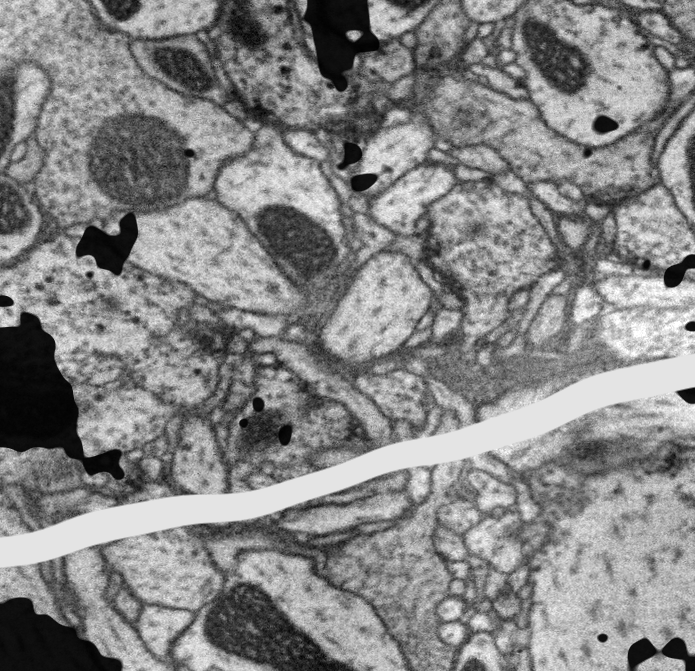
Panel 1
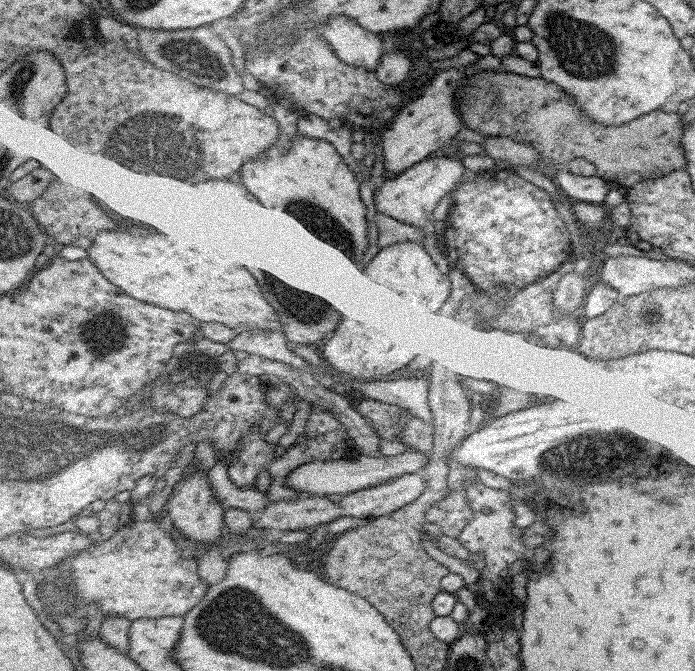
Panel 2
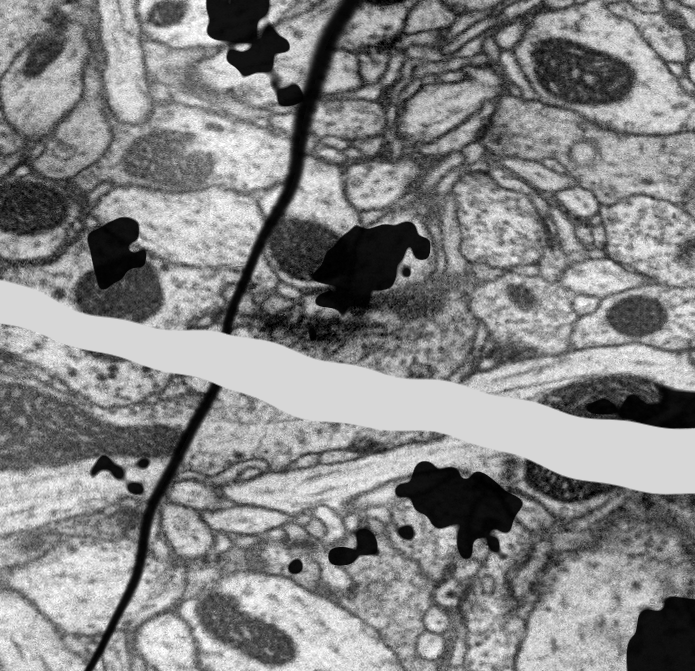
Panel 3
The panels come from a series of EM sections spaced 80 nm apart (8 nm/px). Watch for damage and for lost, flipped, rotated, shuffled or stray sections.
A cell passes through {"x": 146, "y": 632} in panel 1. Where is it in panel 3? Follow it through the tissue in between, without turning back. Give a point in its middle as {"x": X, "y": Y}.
{"x": 165, "y": 640}

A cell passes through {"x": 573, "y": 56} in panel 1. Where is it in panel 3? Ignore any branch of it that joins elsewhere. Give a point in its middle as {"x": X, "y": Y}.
{"x": 585, "y": 60}

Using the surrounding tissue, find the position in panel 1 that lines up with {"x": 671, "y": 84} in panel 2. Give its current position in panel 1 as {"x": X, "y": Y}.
{"x": 655, "y": 102}

